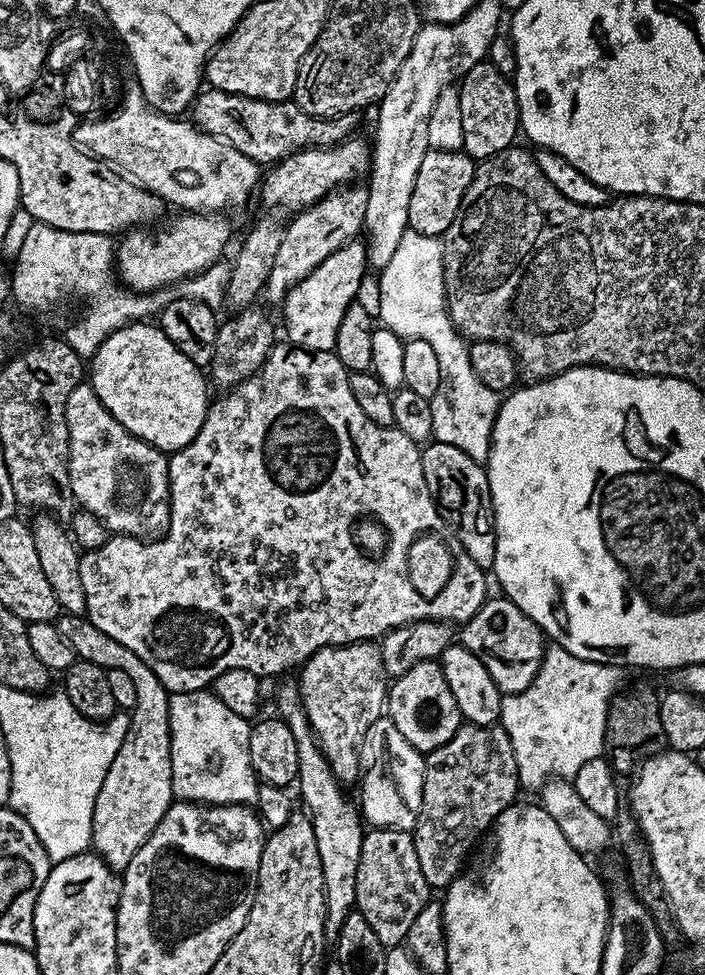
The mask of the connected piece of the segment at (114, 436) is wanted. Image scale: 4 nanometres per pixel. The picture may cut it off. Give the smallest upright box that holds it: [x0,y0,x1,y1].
[66,382,168,538]

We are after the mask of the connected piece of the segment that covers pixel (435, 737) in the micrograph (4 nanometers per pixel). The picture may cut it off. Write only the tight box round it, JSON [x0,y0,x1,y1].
[386,659,462,754]

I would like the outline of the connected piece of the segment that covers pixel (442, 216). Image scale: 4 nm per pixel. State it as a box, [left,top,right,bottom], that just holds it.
[409,148,477,237]

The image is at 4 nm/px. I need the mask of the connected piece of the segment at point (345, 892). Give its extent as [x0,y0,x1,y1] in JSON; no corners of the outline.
[274,683,366,938]

